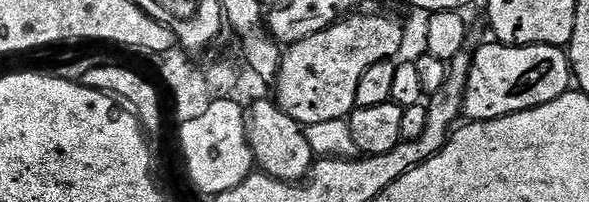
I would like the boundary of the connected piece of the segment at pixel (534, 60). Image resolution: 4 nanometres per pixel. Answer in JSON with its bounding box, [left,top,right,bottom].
[462,41,572,121]

